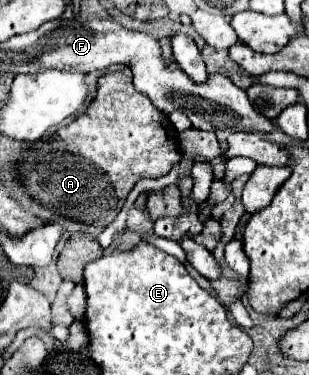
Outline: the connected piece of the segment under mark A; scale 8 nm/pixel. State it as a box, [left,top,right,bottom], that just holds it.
[20,69,180,227]

